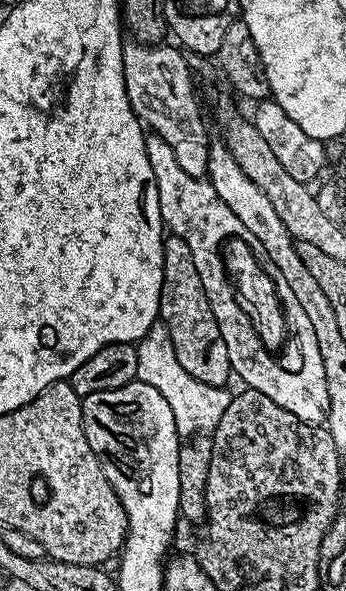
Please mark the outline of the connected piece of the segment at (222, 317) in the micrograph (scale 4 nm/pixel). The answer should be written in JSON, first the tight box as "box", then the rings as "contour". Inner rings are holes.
{"box":[144,133,330,424],"contour":[[[149,133],[144,143],[146,156],[150,156],[150,168],[154,168],[160,215],[165,227],[189,245],[190,256],[202,280],[210,311],[214,312],[219,331],[226,342],[231,373],[236,378],[240,377],[247,389],[262,392],[262,396],[270,396],[274,404],[282,404],[286,412],[294,412],[298,420],[313,424],[327,423],[330,392],[326,392],[326,372],[320,374],[320,366],[308,366],[304,374],[284,374],[287,365],[276,363],[276,358],[260,343],[250,320],[239,306],[233,283],[224,269],[221,246],[225,239],[238,236],[250,245],[254,235],[246,228],[246,224],[242,224],[242,220],[238,220],[238,216],[234,216],[234,212],[230,212],[211,182],[190,176],[190,172],[182,172],[182,168],[178,168],[178,160],[166,140]]]}

